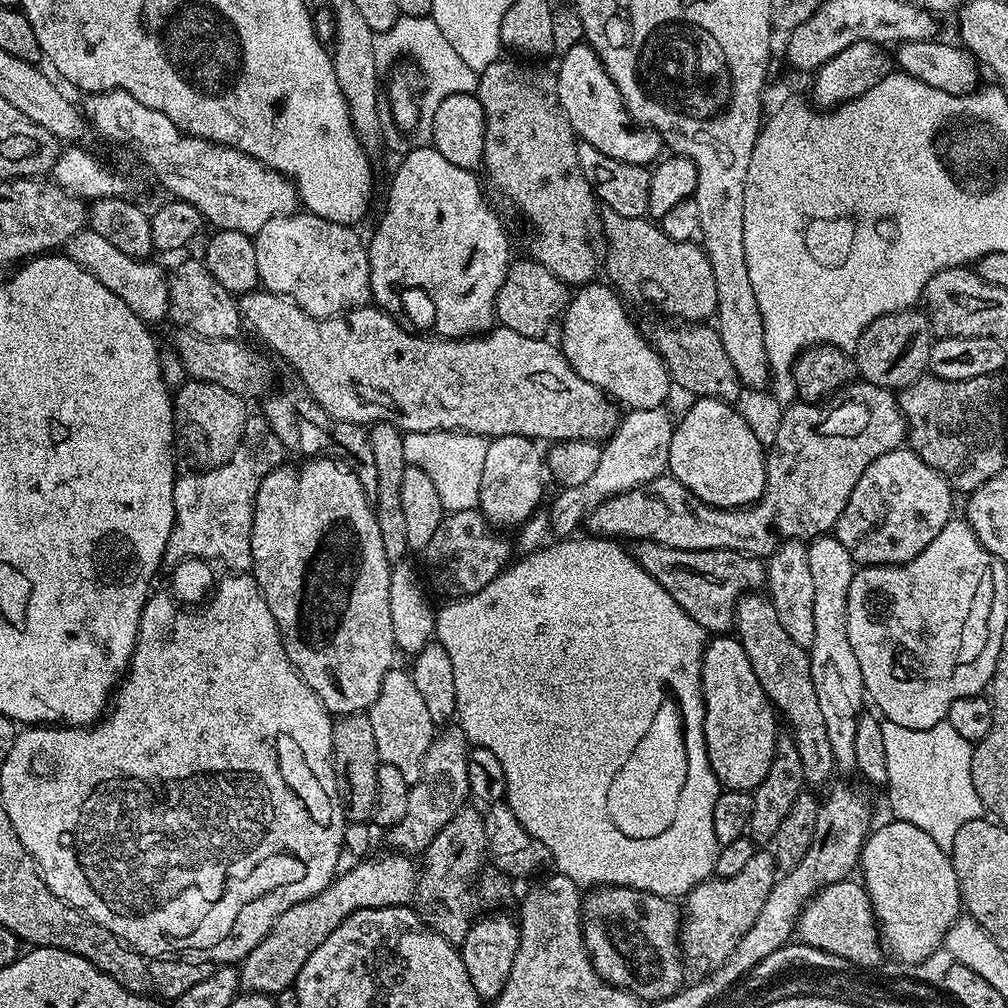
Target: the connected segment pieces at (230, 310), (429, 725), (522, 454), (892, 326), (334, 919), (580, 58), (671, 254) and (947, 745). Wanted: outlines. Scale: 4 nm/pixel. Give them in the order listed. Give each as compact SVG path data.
M181 259L182 262L168 276L168 316L181 329L202 338L230 340L239 337L242 317L237 297L227 292L198 260Z
M393 670L382 678L382 690L378 690L378 698L372 703L366 715L370 718L370 726L374 730L374 743L378 746L381 764L394 766L406 778L409 786L420 777L423 759L427 748L434 737L434 725L430 718L430 710L426 710L426 701L418 694L418 686L414 686L411 675L407 671Z
M498 436L488 440L478 511L497 529L519 529L541 507L546 464L542 452L536 448L539 448L537 441L524 436Z
M911 308L884 315L863 331L854 349L857 375L863 383L899 390L913 384L927 371L934 336L927 315L916 311Z
M390 855L353 863L349 872L341 871L317 896L290 906L290 910L274 922L266 938L262 938L262 942L239 961L240 988L248 994L275 997L277 992L295 985L302 966L306 966L306 958L310 958L310 954L314 954L314 950L318 950L318 946L322 946L322 942L350 914L367 908L411 905L416 894L417 865L412 865L413 861L407 855Z
M581 42L574 46L568 53L559 57L560 69L555 69L556 85L558 86L558 98L562 102L562 110L566 110L569 122L572 123L572 130L580 140L590 142L602 154L614 158L618 162L627 164L642 164L652 166L661 159L662 141L659 132L654 128L632 119L628 113L628 107L624 104L624 99L620 97L618 86L610 78L610 74L604 68L604 63L598 58L598 54L587 42Z
M605 211L602 228L603 224L608 253L605 256L603 253L602 268L613 281L608 280L628 300L645 300L650 307L665 312L668 315L665 317L676 322L708 322L715 317L714 274L708 254L699 243L674 240L648 218L622 218L622 214Z
M889 720L882 723L882 739L886 746L886 791L891 815L926 830L938 846L951 850L958 830L986 812L972 781L973 741L962 738L946 722L926 730L910 730Z

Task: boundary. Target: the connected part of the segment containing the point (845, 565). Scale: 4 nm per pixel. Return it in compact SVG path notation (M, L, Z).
M828 534L811 541L807 561L814 589L814 640L808 649L811 681L817 691L822 718L825 719L826 734L829 735L830 748L834 753L835 771L839 775L853 775L857 766L855 731L864 710L862 704L866 702L858 658L854 655L849 634L846 633L850 583L853 582L856 563L849 551L834 536Z

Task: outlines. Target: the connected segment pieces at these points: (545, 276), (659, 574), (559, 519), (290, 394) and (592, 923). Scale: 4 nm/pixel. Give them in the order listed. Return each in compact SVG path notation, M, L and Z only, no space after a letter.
M531 258L513 259L502 282L502 290L498 290L496 318L499 327L518 330L518 334L543 337L547 333L544 331L551 326L552 320L556 322L561 319L569 299L569 285L564 284L554 274L550 274L546 266Z
M641 540L635 545L637 562L704 628L708 634L728 634L734 628L734 613L741 596L755 593L766 584L766 564L761 557L734 550L678 550Z
M663 407L650 410L631 410L621 419L619 427L608 437L600 449L598 466L582 486L561 487L560 493L548 508L549 530L553 537L568 538L576 527L583 525L588 516L602 501L642 486L656 476L665 475L668 451L674 427L673 417L668 417Z
M284 388L276 393L273 391L263 401L265 404L262 415L270 430L274 430L280 445L289 453L301 452L301 457L304 458L335 458L343 462L352 469L358 482L362 482L364 493L370 498L376 497L378 469L374 466L374 453L370 450L368 428L363 424L334 419L330 414L326 414L326 410L322 410L322 406L318 406L307 392L296 388Z
M597 886L587 893L582 900L582 919L584 922L584 945L588 948L588 956L592 959L594 970L607 984L629 992L641 1002L664 1000L667 996L675 996L685 983L686 965L682 959L682 912L675 899L666 896L652 896L649 892L639 892L633 888L617 888L615 886Z

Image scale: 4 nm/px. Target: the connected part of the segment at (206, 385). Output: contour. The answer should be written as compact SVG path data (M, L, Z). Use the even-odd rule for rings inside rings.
M189 378L174 394L172 405L172 424L176 428L174 448L180 456L189 464L189 469L198 472L208 472L211 468L220 468L226 461L232 459L234 450L242 442L242 434L246 430L246 422L250 415L245 397L234 394L214 382L202 382Z

